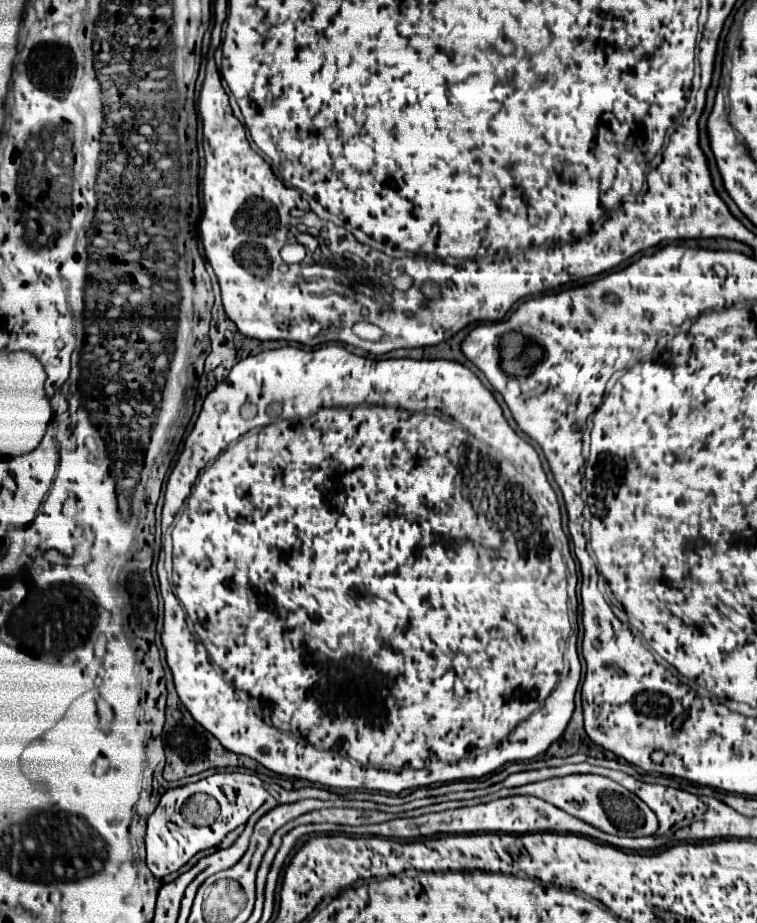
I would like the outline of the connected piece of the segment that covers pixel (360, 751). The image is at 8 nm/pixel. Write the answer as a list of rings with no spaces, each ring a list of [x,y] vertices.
[[[287,345],[287,347],[281,347],[281,349],[261,351],[261,353],[253,355],[253,357],[241,359],[229,371],[227,379],[221,385],[217,385],[205,397],[203,409],[201,409],[201,413],[199,413],[199,417],[195,421],[195,427],[185,439],[183,451],[181,451],[173,471],[169,475],[169,481],[167,481],[161,520],[163,532],[166,532],[171,526],[177,512],[182,513],[177,525],[173,527],[173,575],[171,575],[171,578],[164,569],[163,552],[160,553],[157,563],[160,592],[164,601],[161,641],[163,641],[163,647],[165,647],[165,653],[167,653],[167,665],[171,669],[171,673],[173,673],[175,689],[177,689],[177,695],[179,695],[181,703],[187,707],[187,711],[193,715],[193,719],[199,725],[203,725],[209,733],[213,733],[221,741],[221,745],[225,749],[229,749],[233,753],[239,753],[239,755],[247,755],[247,757],[259,761],[269,771],[275,771],[279,775],[307,779],[307,781],[319,783],[323,787],[365,789],[365,791],[399,795],[405,789],[427,787],[427,785],[433,785],[433,783],[479,779],[479,777],[483,777],[487,773],[493,773],[495,769],[499,769],[507,761],[527,761],[527,759],[537,757],[539,753],[547,751],[547,747],[563,735],[563,731],[565,731],[565,727],[567,727],[567,723],[569,723],[569,719],[573,715],[573,709],[575,709],[573,699],[575,699],[575,691],[577,691],[581,679],[581,663],[576,645],[578,638],[578,600],[576,596],[578,577],[576,564],[570,552],[569,539],[562,528],[560,505],[555,491],[551,489],[550,483],[547,483],[547,477],[545,477],[545,473],[541,469],[541,461],[539,461],[539,455],[535,453],[535,449],[527,441],[523,441],[507,425],[507,421],[503,417],[503,411],[501,411],[499,403],[495,401],[495,397],[491,395],[491,391],[477,379],[475,373],[471,373],[461,363],[443,361],[443,359],[435,359],[435,361],[369,359],[369,357],[353,355],[341,345],[329,345],[329,347],[321,347],[317,351],[315,349],[307,349],[305,351],[305,349],[297,349],[297,347],[289,347]]]

